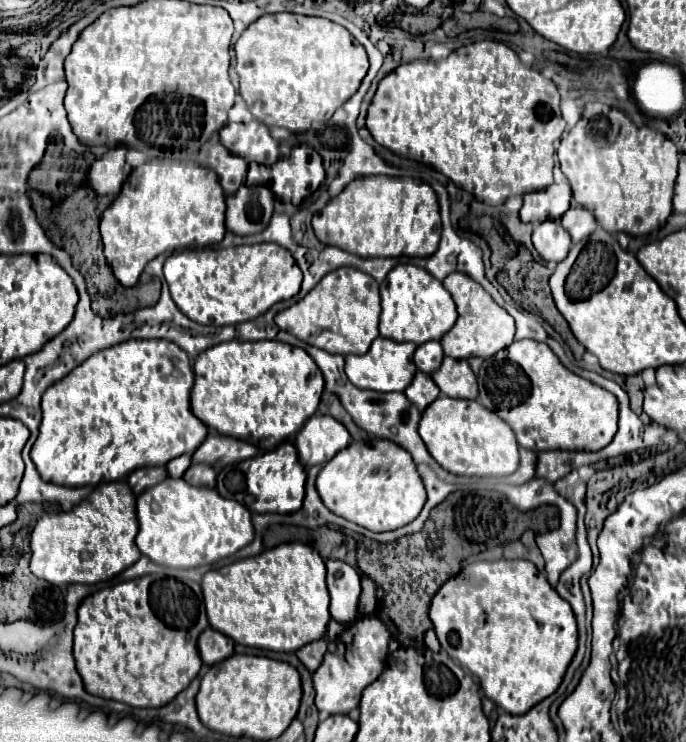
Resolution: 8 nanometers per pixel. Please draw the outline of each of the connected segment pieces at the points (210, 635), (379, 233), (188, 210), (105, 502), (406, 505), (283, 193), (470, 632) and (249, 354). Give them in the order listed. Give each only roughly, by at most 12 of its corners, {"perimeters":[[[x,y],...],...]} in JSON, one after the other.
{"perimeters":[[[214,628],[200,634],[198,650],[206,666],[234,654],[234,640]],[[352,180],[312,220],[364,258],[430,256],[432,186]],[[155,159],[102,214],[130,288],[150,260],[226,232],[216,172]],[[108,482],[44,514],[30,570],[98,584],[140,558],[136,496]],[[390,440],[320,470],[330,512],[372,532],[420,514],[424,484]],[[302,144],[270,168],[268,186],[282,202],[318,190],[322,156]],[[526,560],[468,564],[430,606],[442,648],[524,714],[578,648]],[[284,342],[194,362],[198,420],[262,452],[316,412],[322,372]]]}

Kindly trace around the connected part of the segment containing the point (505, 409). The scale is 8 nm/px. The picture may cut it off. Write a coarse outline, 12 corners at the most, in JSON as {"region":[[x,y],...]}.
{"region":[[542,342],[486,358],[478,402],[532,452],[596,452],[618,400]]}

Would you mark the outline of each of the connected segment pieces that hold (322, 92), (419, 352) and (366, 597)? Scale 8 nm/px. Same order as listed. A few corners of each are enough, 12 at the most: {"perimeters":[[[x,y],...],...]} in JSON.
{"perimeters":[[[268,14],[234,44],[228,122],[306,132],[368,72],[316,16]],[[440,342],[422,344],[414,352],[420,372],[440,368],[444,352]],[[361,576],[360,615],[369,616],[378,606],[376,584]]]}

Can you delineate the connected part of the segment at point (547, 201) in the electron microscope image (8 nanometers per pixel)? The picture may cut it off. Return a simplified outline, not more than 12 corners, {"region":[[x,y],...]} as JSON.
{"region":[[566,182],[524,196],[522,222],[560,220],[570,208]]}

